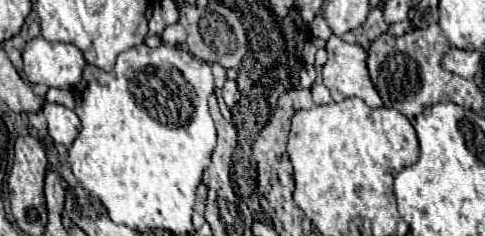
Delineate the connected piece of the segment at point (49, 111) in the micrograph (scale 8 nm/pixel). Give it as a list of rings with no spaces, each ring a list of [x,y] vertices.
[[[46,103],[42,107],[42,113],[48,121],[48,133],[56,143],[62,143],[66,147],[72,145],[74,137],[80,131],[80,119],[72,109],[66,109],[56,103]]]

